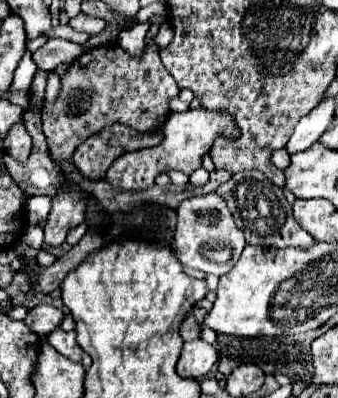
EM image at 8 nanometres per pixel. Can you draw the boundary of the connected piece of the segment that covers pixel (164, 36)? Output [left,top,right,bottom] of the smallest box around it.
[155,21,173,48]

